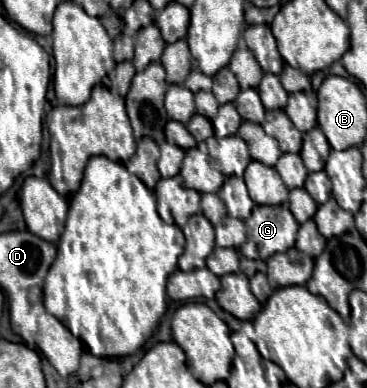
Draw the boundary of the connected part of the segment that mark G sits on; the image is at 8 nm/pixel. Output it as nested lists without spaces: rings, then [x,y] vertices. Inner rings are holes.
[[[255,206],[253,214],[245,220],[245,228],[247,228],[247,242],[241,246],[241,254],[245,258],[267,260],[269,256],[295,246],[299,224],[285,206]]]

